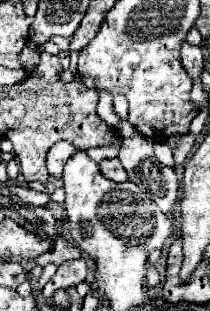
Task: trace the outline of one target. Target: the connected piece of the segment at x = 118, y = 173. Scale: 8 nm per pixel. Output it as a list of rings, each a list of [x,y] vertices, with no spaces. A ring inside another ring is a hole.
[[[104,159],[104,161],[100,161],[100,171],[110,181],[116,181],[116,183],[128,181],[128,175],[126,175],[126,171],[124,171],[124,167],[122,167],[122,163],[118,159]]]

